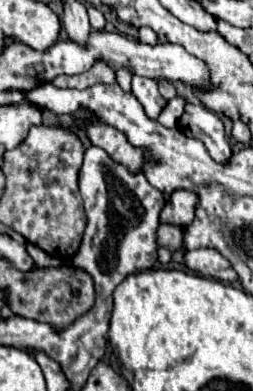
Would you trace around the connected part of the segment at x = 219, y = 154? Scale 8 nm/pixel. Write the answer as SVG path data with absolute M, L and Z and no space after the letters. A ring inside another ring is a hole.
M197 104L197 112L187 112L185 110L185 114L181 116L177 126L185 136L201 140L213 160L217 160L217 162L227 162L229 160L231 146L229 146L229 140L225 136L223 122L209 108Z

